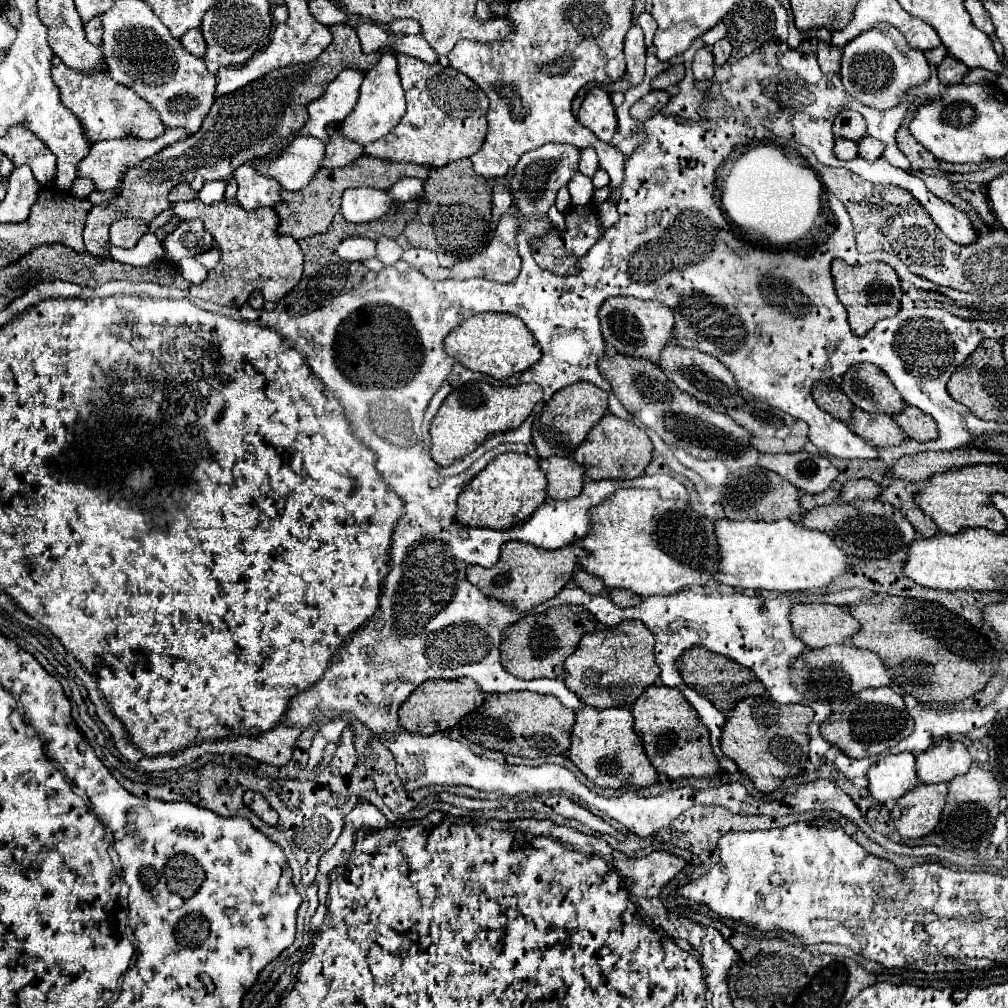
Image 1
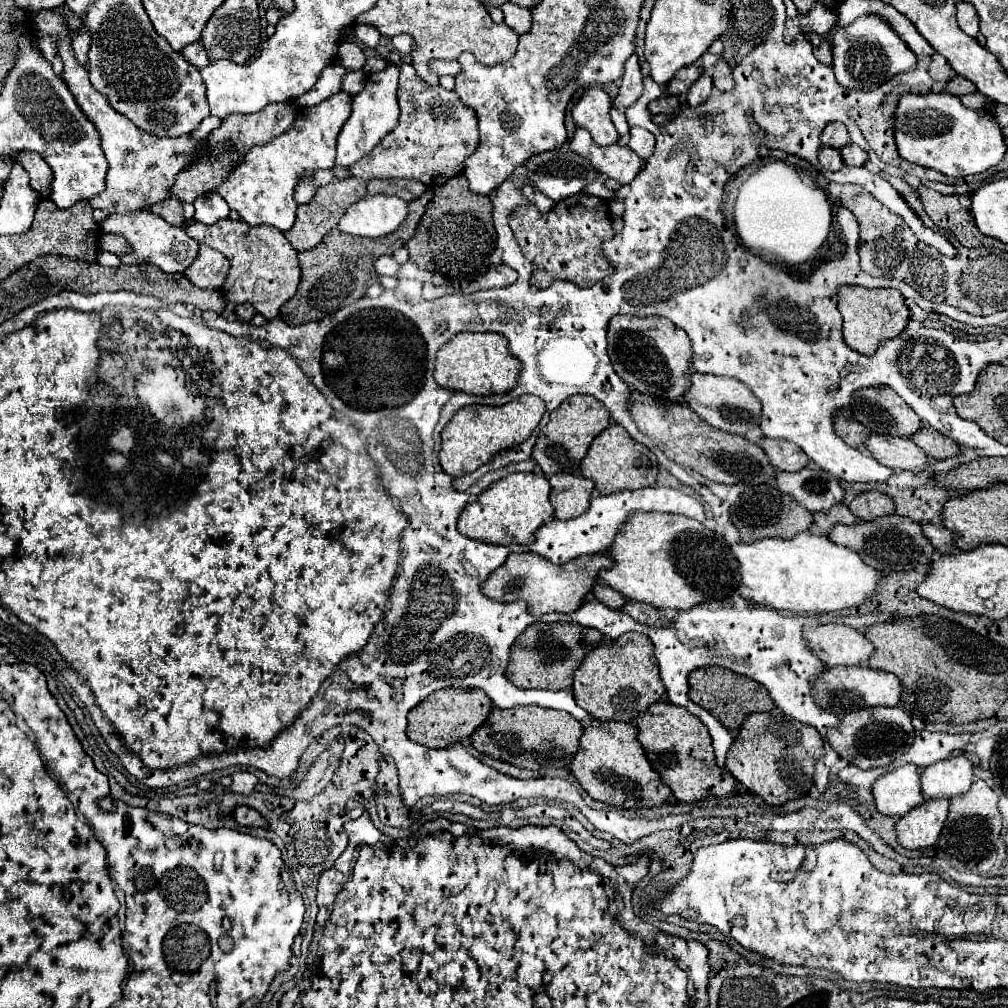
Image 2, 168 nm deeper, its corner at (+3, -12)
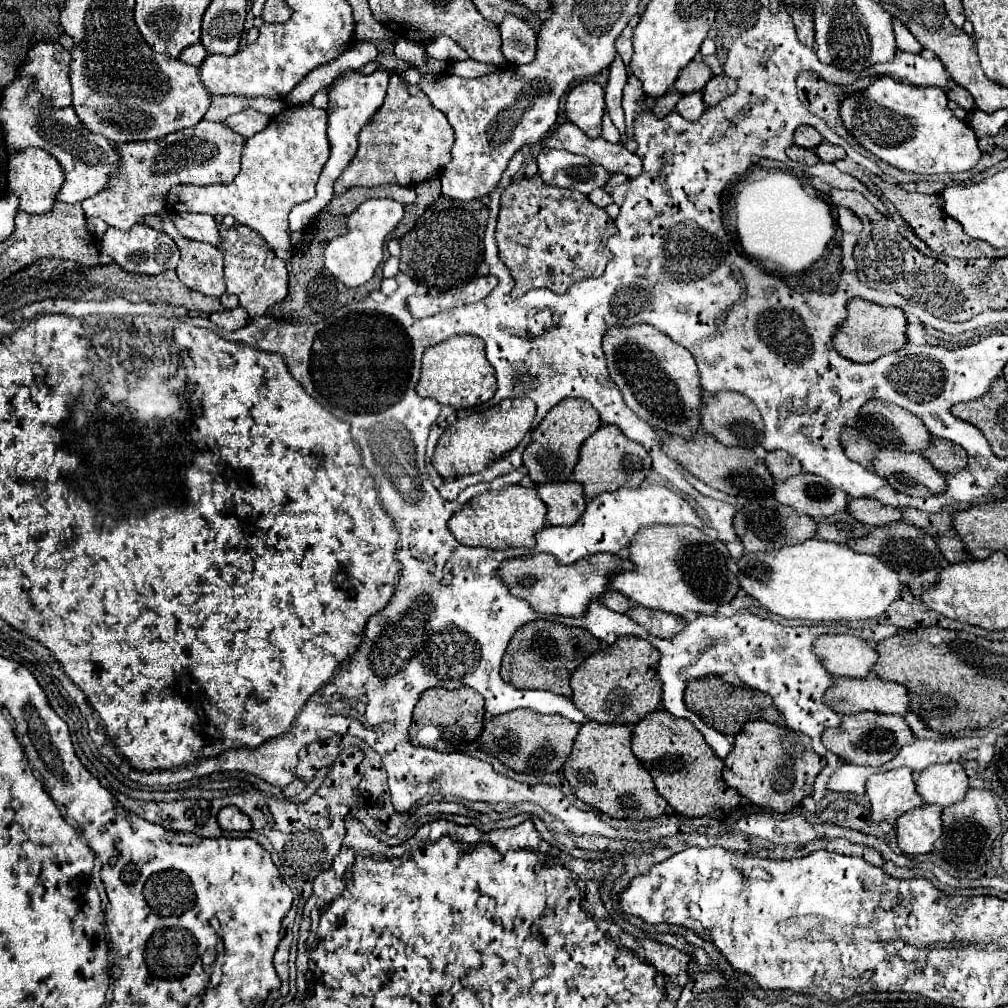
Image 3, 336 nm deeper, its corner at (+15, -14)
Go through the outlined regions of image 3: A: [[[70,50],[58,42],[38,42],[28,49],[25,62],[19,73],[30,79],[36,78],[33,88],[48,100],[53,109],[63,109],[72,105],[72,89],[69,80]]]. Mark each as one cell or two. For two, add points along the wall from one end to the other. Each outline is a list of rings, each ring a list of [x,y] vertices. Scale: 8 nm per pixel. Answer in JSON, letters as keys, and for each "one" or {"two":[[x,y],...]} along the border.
{"A":"one"}

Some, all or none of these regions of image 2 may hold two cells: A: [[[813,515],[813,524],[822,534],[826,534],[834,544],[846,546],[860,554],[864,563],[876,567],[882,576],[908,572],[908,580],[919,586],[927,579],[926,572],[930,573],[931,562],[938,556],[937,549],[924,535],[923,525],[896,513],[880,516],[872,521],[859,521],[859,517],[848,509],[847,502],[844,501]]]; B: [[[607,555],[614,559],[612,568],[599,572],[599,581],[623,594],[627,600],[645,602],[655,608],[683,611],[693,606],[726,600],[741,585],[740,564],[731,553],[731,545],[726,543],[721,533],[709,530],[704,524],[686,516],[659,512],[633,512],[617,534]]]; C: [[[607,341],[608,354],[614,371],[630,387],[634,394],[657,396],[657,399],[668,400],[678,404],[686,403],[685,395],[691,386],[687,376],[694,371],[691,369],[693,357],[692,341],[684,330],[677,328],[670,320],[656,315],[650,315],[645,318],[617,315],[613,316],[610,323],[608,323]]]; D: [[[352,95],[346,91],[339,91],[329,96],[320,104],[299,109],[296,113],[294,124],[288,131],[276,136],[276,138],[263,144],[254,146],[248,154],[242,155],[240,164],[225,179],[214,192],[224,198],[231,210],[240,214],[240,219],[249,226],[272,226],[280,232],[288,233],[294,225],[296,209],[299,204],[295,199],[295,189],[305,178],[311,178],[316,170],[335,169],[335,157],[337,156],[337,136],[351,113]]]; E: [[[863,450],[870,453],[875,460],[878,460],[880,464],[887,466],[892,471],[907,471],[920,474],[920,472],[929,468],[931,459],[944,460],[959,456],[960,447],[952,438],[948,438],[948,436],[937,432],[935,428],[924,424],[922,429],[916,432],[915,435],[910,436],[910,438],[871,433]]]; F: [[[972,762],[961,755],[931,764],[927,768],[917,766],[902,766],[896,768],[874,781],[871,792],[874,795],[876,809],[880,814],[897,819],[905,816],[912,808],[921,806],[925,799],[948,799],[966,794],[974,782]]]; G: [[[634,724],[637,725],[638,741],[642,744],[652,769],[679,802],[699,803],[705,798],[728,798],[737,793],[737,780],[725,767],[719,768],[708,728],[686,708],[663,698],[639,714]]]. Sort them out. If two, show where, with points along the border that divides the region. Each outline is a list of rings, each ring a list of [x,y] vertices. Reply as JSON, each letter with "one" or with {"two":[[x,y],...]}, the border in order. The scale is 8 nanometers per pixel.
{"A":{"two":[[859,522],[836,524],[827,534]]},"B":"one","C":"one","D":"one","E":{"two":[[909,439],[918,444],[930,459]]},"F":{"two":[[921,769],[919,773],[920,789],[925,798]]},"G":"one"}

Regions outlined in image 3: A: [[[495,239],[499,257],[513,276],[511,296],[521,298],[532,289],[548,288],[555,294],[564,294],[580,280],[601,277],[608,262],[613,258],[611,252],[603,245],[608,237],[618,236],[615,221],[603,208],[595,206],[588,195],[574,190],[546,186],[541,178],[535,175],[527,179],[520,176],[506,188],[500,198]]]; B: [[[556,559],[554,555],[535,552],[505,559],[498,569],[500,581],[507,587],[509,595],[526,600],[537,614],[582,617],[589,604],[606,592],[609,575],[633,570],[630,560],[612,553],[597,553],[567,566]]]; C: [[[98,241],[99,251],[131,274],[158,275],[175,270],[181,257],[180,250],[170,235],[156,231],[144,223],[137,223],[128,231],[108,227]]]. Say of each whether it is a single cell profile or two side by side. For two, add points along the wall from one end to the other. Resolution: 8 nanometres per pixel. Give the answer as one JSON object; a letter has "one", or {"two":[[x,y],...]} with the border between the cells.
{"A":"one","B":"one","C":"one"}

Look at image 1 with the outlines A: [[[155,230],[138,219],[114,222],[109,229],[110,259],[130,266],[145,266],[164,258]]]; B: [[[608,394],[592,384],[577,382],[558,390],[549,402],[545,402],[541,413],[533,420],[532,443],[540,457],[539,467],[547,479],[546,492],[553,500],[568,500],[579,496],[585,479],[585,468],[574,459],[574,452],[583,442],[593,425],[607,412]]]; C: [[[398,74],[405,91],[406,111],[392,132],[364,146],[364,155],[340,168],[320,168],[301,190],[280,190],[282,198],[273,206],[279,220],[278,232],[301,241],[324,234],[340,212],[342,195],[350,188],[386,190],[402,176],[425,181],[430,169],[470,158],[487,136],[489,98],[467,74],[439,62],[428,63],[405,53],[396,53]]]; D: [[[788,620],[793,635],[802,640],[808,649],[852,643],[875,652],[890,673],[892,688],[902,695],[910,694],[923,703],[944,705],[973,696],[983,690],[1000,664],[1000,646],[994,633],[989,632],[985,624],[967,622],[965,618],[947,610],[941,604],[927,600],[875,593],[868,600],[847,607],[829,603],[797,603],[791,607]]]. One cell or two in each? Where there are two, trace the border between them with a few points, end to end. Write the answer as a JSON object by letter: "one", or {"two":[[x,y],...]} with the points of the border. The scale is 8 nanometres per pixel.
{"A":{"two":[[147,226],[140,238],[131,247],[110,245]]},"B":{"two":[[540,459],[555,454],[573,459]]},"C":{"two":[[364,155],[374,155],[392,161],[419,163],[429,169]]},"D":{"two":[[846,607],[845,609],[848,613],[859,624],[858,629],[850,637],[850,642]]}}

